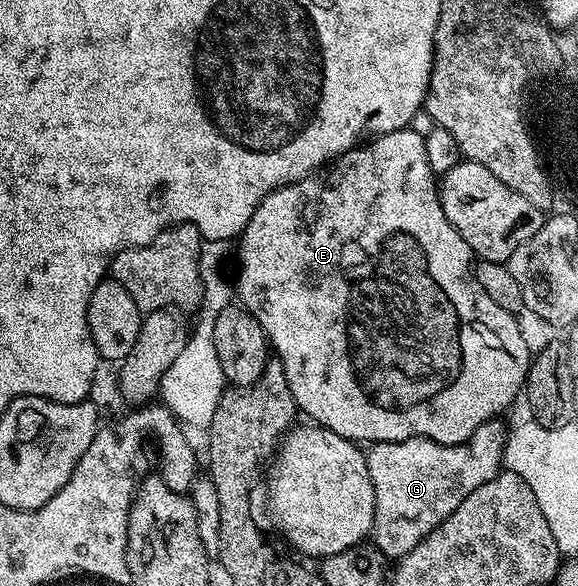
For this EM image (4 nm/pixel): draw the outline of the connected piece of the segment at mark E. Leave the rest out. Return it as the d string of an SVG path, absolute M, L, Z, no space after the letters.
M407 126L386 135L377 135L374 140L369 148L364 145L352 147L328 165L318 167L299 181L277 187L270 195L263 197L255 213L251 213L251 221L247 221L241 230L236 244L238 247L235 247L235 295L240 306L253 314L269 338L270 348L283 365L283 373L287 373L287 385L291 385L291 397L295 397L298 412L302 416L310 415L316 426L331 429L339 433L339 437L352 439L358 445L408 439L430 439L439 445L468 443L479 425L488 419L504 416L504 411L519 399L531 362L529 343L517 324L518 316L507 313L507 309L499 309L499 305L495 305L495 301L483 293L479 281L474 277L473 251L467 241L463 241L455 225L447 221L447 213L443 213L439 179L427 161L425 137Z

